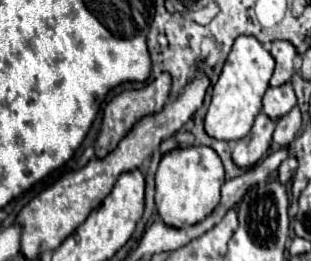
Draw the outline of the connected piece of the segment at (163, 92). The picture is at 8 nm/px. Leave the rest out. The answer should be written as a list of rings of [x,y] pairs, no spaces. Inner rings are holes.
[[[161,72],[153,82],[149,82],[147,86],[143,88],[131,88],[131,90],[123,90],[121,94],[113,96],[105,110],[103,110],[103,124],[101,124],[101,132],[97,136],[97,142],[95,142],[95,154],[97,158],[103,158],[107,156],[111,150],[115,150],[117,142],[131,130],[131,126],[141,120],[143,116],[147,114],[153,114],[163,109],[165,102],[169,98],[171,90],[171,76],[167,72]]]

